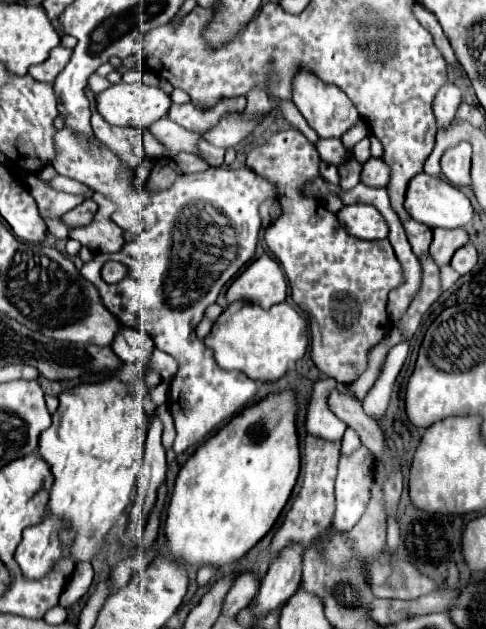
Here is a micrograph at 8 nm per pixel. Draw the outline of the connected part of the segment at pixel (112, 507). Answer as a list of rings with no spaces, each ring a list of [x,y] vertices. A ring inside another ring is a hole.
[[[116,378],[100,384],[80,384],[60,394],[60,406],[38,444],[38,454],[54,474],[48,510],[40,524],[24,530],[24,538],[16,550],[16,562],[24,578],[40,580],[64,558],[82,564],[92,562],[102,552],[106,536],[132,504],[136,476],[144,460],[146,430],[148,416],[144,416],[130,386]],[[62,530],[74,532],[68,554],[60,540]]]

